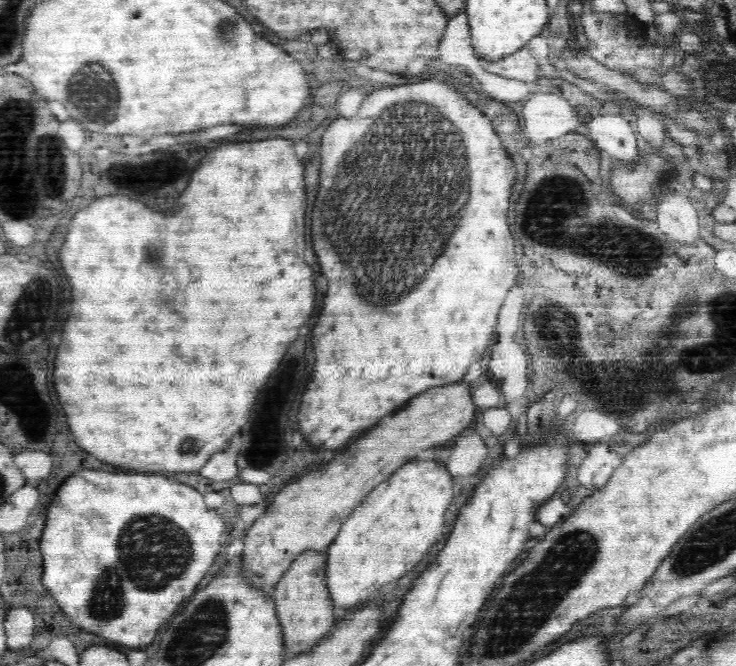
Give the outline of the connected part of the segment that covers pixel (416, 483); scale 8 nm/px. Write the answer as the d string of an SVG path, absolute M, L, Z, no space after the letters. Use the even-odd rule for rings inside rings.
M410 462L396 470L396 474L382 482L354 508L326 554L326 587L330 590L330 597L336 608L350 608L370 600L386 582L398 580L406 572L414 570L424 554L438 542L438 536L444 532L446 524L444 514L454 498L452 476L446 472L446 466L440 462Z

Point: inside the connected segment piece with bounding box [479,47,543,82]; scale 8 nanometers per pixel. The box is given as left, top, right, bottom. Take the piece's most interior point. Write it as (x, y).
(522, 65)

